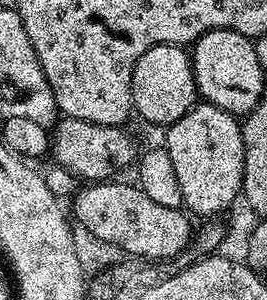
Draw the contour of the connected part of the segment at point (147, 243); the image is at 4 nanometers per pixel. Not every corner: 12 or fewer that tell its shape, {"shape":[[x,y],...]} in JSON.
{"shape":[[95,181],[75,215],[137,259],[186,249],[192,220],[134,182]]}

